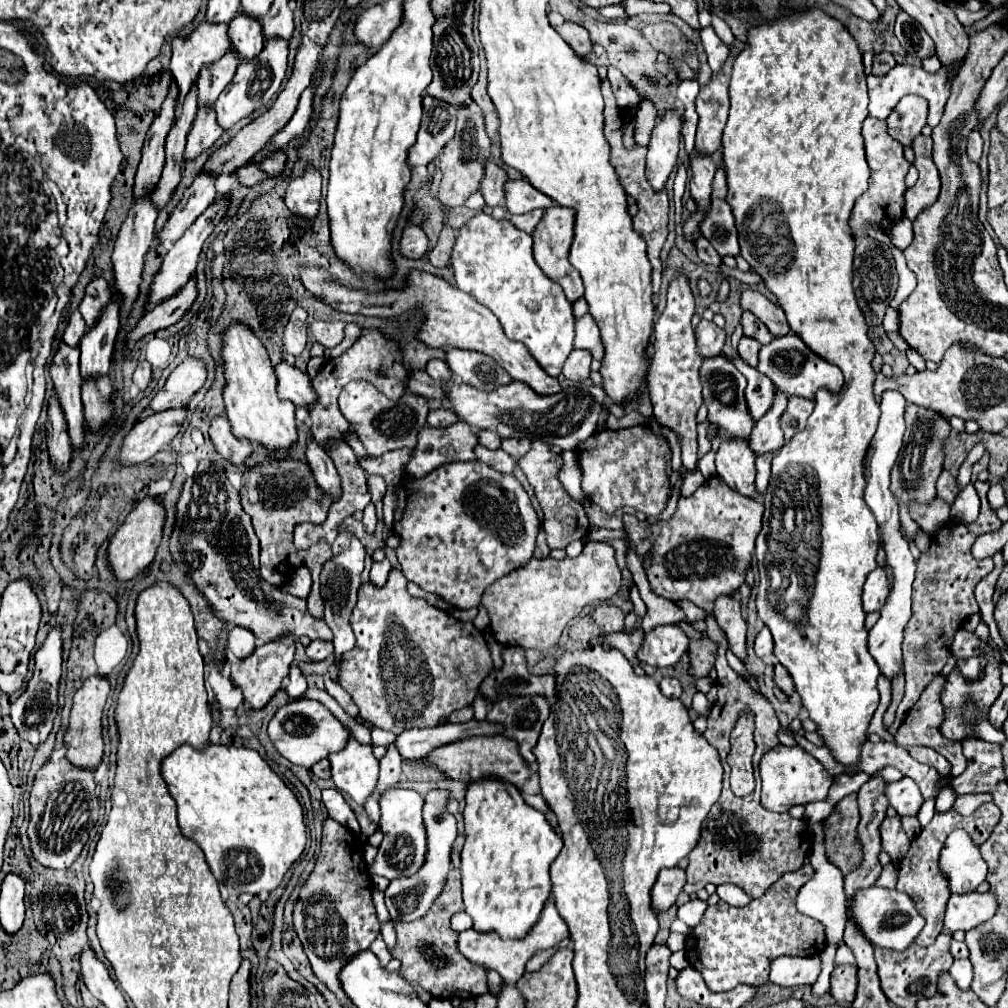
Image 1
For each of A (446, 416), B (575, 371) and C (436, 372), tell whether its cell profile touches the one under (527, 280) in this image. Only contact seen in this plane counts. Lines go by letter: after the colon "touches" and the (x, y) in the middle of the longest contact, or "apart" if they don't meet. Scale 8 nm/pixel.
A: apart
B: touches (565, 360)
C: apart

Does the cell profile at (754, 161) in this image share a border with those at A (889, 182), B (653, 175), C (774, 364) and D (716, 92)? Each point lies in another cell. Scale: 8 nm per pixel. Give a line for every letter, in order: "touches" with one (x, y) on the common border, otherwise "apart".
A: touches (867, 180)
B: apart
C: touches (828, 362)
D: touches (729, 103)

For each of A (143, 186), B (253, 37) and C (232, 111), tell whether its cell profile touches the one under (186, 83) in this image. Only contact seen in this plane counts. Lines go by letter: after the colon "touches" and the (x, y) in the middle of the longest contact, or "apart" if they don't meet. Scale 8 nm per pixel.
A: touches (175, 95)
B: touches (227, 37)
C: apart

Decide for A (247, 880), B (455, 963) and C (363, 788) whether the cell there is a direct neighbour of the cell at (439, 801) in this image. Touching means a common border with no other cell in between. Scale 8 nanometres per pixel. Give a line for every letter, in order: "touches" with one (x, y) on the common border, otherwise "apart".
A: apart
B: touches (413, 920)
C: apart

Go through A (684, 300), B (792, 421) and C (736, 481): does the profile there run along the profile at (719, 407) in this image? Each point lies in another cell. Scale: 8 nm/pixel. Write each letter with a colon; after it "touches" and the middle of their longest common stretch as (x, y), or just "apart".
A: touches (701, 381)
B: apart
C: touches (729, 438)

